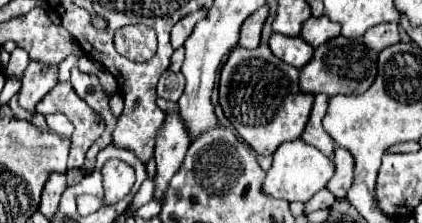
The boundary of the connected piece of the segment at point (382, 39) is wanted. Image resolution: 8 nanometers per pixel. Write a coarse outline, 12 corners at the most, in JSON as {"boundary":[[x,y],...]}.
{"boundary":[[397,23],[375,25],[363,35],[379,53],[399,43]]}

